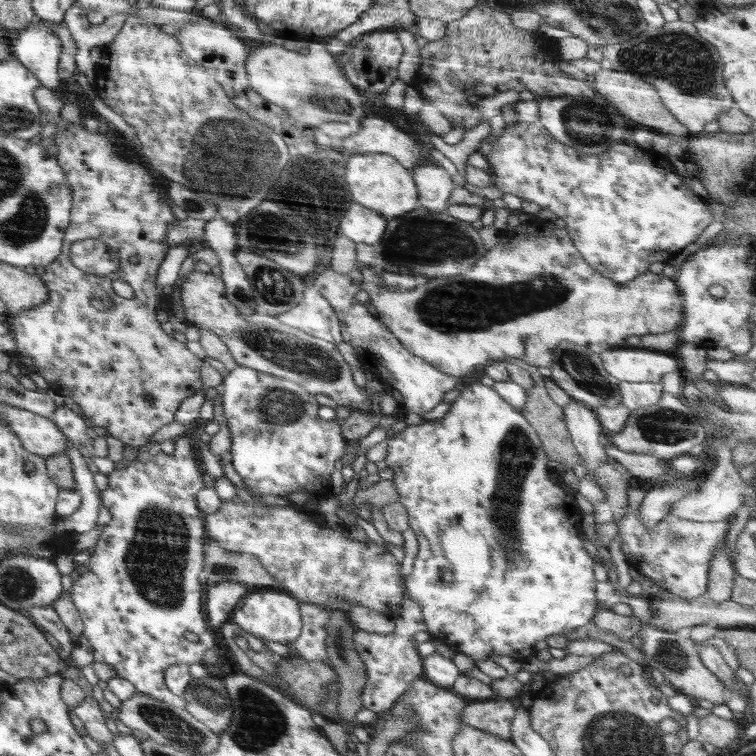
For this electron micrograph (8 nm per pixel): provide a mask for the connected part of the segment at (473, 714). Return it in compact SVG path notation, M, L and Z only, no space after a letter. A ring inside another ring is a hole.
M491 697L470 702L460 718L464 725L510 741L515 710L514 705L507 699Z

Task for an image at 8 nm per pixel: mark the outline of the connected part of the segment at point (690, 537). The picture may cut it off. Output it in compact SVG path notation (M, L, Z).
M636 509L632 513L625 513L618 520L617 534L620 534L620 550L630 566L643 570L648 578L667 590L667 593L693 599L706 592L712 558L716 554L715 550L724 543L731 521L700 522L666 515L649 529L643 525L640 511Z

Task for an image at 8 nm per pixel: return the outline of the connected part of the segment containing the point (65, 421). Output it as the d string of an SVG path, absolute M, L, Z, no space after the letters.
M65 406L56 407L49 420L54 421L60 430L63 430L63 435L85 458L108 456L106 439L98 436L93 428L89 428L74 410Z

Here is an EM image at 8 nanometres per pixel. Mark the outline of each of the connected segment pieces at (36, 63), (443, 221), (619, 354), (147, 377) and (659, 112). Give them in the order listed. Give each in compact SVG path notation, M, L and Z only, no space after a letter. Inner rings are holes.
M30 25L12 38L11 53L40 81L41 87L56 89L61 84L58 60L62 45L58 36L44 25Z
M418 206L408 214L388 221L384 237L378 243L357 243L357 262L360 266L368 265L379 271L423 275L428 279L458 276L468 272L485 255L484 242L478 231L471 223L458 220L445 210L438 214Z
M618 346L599 355L603 367L622 382L661 382L664 374L681 370L673 353Z
M60 116L58 119L58 125L56 125L56 133L54 135L58 136L54 140L56 148L56 158L59 160L59 164L64 164L64 168L68 168L67 180L72 180L72 188L76 188L76 212L72 212L72 216L76 216L76 224L74 226L68 225L66 228L66 236L63 238L63 256L56 259L54 263L50 263L48 268L45 268L44 276L38 276L40 280L44 281L44 286L48 290L48 300L44 305L32 307L32 309L26 309L26 311L18 313L18 315L10 316L8 319L8 327L11 333L13 333L14 339L16 340L16 349L14 351L13 359L21 366L21 368L27 369L28 372L40 374L46 379L49 384L49 388L66 396L66 398L72 398L78 408L82 410L84 415L89 418L94 424L102 429L106 429L114 438L121 440L125 445L137 446L147 446L150 437L162 428L164 425L169 425L174 421L176 410L180 406L180 403L184 399L190 399L194 396L201 388L203 388L202 379L200 378L200 366L203 364L203 360L197 358L192 352L187 348L187 344L182 344L182 342L176 341L172 335L164 333L161 328L161 324L156 319L156 310L162 304L162 297L160 296L158 290L156 289L156 276L157 270L160 263L165 259L167 250L170 249L167 246L166 233L171 222L177 220L172 213L171 204L166 203L165 199L162 199L158 187L154 184L156 181L150 175L147 165L134 166L134 163L124 162L116 156L116 146L112 146L112 130L106 134L86 132L86 128L82 128L80 123L84 121L79 121L77 123L70 123L66 119L62 119ZM84 239L98 239L104 241L107 245L110 245L118 254L121 262L121 267L116 272L111 272L107 276L95 276L92 273L86 273L82 269L75 266L74 262L70 259L70 250L73 244ZM116 280L122 280L128 282L132 289L134 290L134 297L132 299L120 298L113 288L112 283ZM103 290L106 296L110 298L110 302L113 306L110 308L101 307L97 300L94 299L94 291ZM144 394L150 394L154 401L147 401Z
M605 66L594 75L596 79L591 85L595 89L595 92L604 95L604 98L609 100L624 117L627 117L632 122L646 124L648 128L656 128L656 130L660 130L664 134L684 134L684 136L688 134L688 128L684 128L684 125L680 124L664 108L664 104L658 98L658 91L652 84L644 82L638 74L615 71Z

